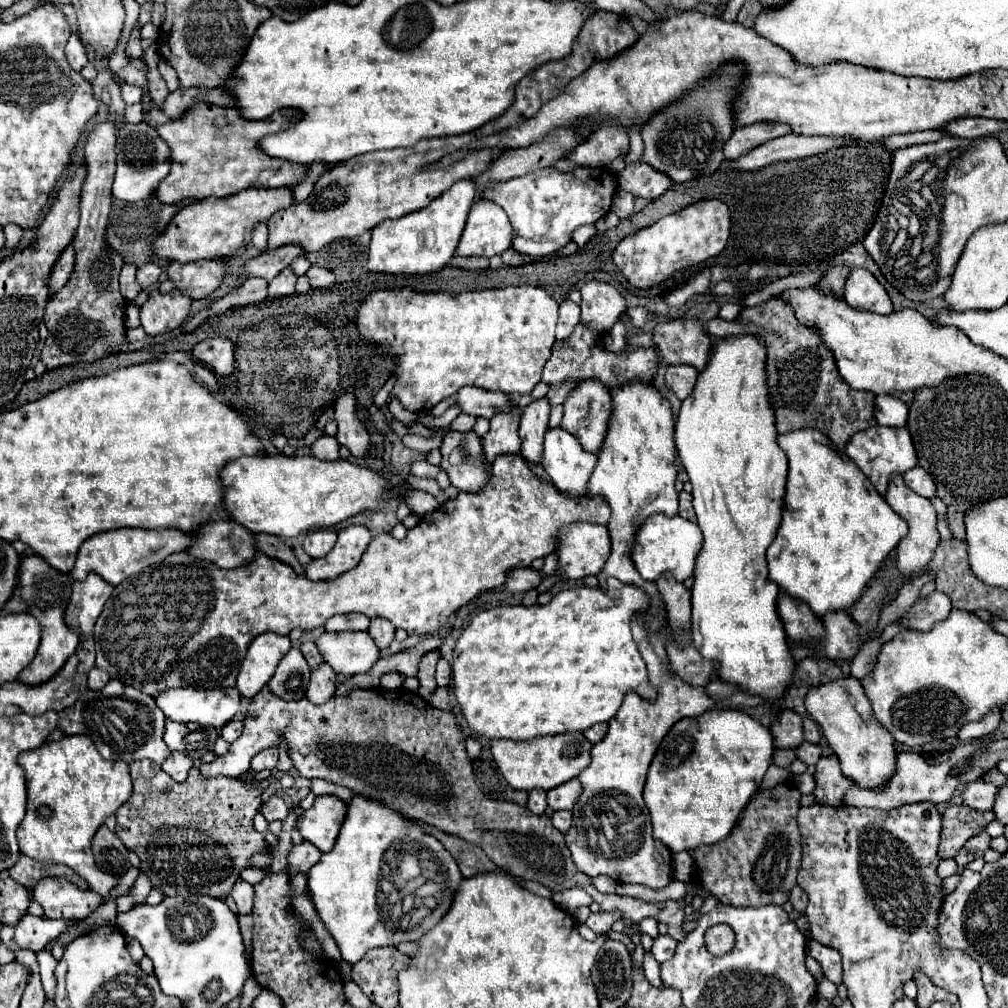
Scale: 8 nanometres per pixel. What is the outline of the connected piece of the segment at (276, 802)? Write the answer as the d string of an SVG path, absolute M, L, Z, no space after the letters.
M272 796L268 802L262 804L260 812L270 822L270 820L284 820L288 814L288 808L280 796Z

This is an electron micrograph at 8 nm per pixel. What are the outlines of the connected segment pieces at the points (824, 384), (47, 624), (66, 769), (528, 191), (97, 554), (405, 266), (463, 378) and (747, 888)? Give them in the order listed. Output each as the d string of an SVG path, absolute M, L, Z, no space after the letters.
M774 296L754 308L744 308L736 318L740 324L754 324L764 328L764 334L756 334L766 346L766 380L768 402L776 416L776 430L790 432L800 428L814 428L824 432L830 442L844 450L844 444L852 434L872 428L874 418L874 394L850 388L838 374L834 352L822 342L816 328L798 322L790 304L784 298Z
M34 554L34 556L24 558L24 562L20 566L20 580L18 580L18 584L22 586L22 596L24 596L26 604L28 604L26 610L32 616L36 616L36 620L40 622L40 628L42 628L42 640L40 640L40 646L38 646L38 654L20 672L18 682L26 684L26 686L40 686L40 684L48 682L52 676L56 676L60 672L60 668L66 664L66 660L72 654L76 654L78 634L72 632L64 624L64 608L60 608L60 606L68 604L72 576L54 570L50 564L44 562L44 558L40 558L40 556Z
M82 734L64 736L58 742L46 742L40 748L26 750L18 756L26 772L28 808L18 826L20 852L44 862L66 864L100 896L110 896L120 876L102 872L90 850L90 842L104 820L114 814L132 794L132 778L126 762L104 760L94 742Z
M578 166L572 172L542 168L526 176L494 184L490 190L484 190L482 198L490 198L508 214L514 228L514 250L530 256L546 256L564 248L578 226L594 224L598 218L606 216L616 192L618 180L608 168Z
M118 528L118 530L108 530L102 534L94 534L90 536L78 552L76 558L76 566L72 570L72 576L76 580L84 580L88 572L96 572L100 574L108 584L118 586L124 578L128 578L130 574L136 574L138 570L142 570L144 566L152 566L162 562L166 556L174 554L174 552L182 552L184 548L190 546L190 534L182 532L182 530L144 530L144 528Z
M458 180L438 200L434 198L426 208L410 212L398 220L384 220L372 230L368 270L380 274L430 274L444 268L460 242L466 226L468 210L476 200L472 182Z
M508 286L482 292L462 294L420 294L410 288L378 290L370 294L358 310L358 330L374 344L386 346L398 356L396 386L390 398L398 396L402 406L410 412L430 410L440 400L456 394L462 386L478 386L500 392L530 392L538 382L550 348L554 346L554 326L558 318L558 304L536 286Z
M786 784L758 792L744 808L744 818L734 826L728 838L696 850L694 868L698 886L718 896L718 900L728 906L760 908L768 904L786 904L790 890L796 886L802 858L802 836L796 822L800 796L796 786Z

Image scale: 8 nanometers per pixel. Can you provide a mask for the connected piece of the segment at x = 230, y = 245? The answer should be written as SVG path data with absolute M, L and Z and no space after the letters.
M246 188L230 198L204 198L184 206L170 226L158 236L154 242L154 254L166 260L192 262L204 258L228 258L232 256L244 242L250 240L250 232L256 222L266 222L276 210L286 208L294 202L290 188Z

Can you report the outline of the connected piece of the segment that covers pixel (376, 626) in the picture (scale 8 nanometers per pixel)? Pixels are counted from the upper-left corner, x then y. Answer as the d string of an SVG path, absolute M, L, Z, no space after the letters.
M372 618L368 632L372 634L372 640L378 644L378 648L388 648L388 644L394 640L394 626L384 618Z

